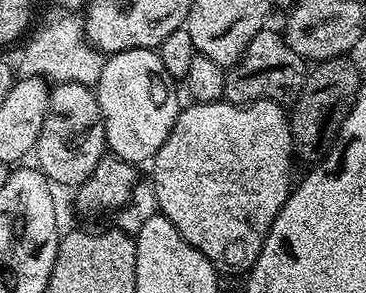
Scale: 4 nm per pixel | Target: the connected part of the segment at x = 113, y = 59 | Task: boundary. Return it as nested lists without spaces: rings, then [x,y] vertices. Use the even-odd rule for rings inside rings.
[[[130,49],[105,58],[102,75],[94,86],[94,90],[104,122],[104,141],[111,154],[137,165],[143,165],[144,162],[147,164],[155,157],[182,110],[182,103],[176,100],[175,93],[168,86],[170,86],[170,80],[164,74],[159,50]]]

